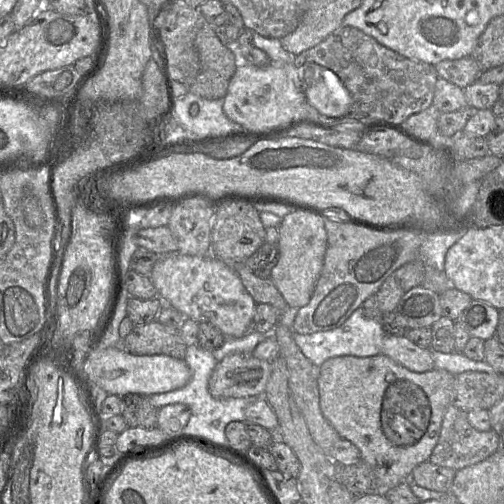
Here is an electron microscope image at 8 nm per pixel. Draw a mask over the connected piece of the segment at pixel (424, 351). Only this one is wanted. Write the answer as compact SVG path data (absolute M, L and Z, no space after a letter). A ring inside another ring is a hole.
M386 334L381 354L412 372L423 373L434 368L431 348L419 347L405 336Z

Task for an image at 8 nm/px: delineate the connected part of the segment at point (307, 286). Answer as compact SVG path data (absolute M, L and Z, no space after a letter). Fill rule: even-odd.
M291 210L278 226L278 259L270 278L290 307L307 305L323 268L327 249L325 219L306 211Z

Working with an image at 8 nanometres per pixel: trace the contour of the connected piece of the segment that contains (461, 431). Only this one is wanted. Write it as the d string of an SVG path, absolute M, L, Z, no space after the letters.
M450 404L444 413L439 439L429 461L435 465L457 471L485 460L499 449L501 449L501 441L496 432L492 429L488 431L476 430L469 424L467 412Z

